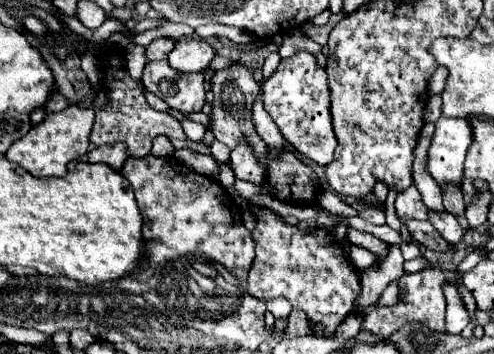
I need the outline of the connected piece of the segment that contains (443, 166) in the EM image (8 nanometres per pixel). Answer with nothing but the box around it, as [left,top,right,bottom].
[428,117,472,183]

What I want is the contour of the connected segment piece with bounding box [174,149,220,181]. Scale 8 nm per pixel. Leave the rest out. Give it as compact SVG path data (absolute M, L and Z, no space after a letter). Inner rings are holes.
M176 149L174 157L176 157L180 163L192 167L196 173L206 175L206 177L212 177L212 179L218 181L218 175L220 175L220 163L218 163L216 159L212 159L210 155L196 153L196 151L192 151L192 149Z

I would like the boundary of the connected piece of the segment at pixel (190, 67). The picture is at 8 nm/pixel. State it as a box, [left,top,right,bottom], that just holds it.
[168,39,214,73]

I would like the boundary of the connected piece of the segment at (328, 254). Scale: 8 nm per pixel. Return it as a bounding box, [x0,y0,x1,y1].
[248,207,360,337]

